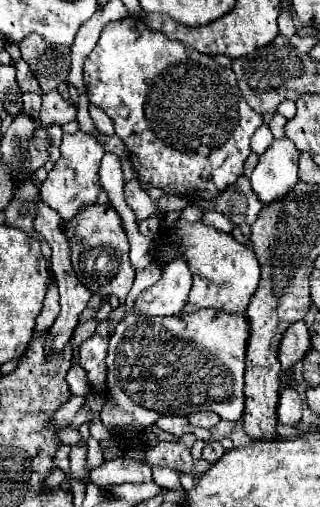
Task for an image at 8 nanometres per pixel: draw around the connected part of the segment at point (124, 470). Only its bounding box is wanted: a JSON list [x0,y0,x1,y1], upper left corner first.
[90,458,152,486]

